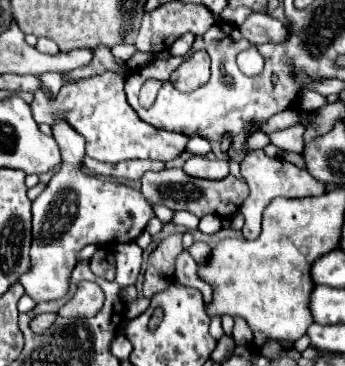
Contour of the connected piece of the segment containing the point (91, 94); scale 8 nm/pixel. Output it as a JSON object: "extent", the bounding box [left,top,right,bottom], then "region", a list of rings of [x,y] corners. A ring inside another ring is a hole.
{"extent":[30,70,188,162],"region":[[[106,70],[104,74],[96,74],[90,78],[82,78],[74,84],[68,84],[66,90],[58,92],[56,96],[56,108],[48,104],[42,90],[34,92],[34,100],[30,104],[32,116],[38,124],[46,122],[52,124],[56,120],[54,112],[64,112],[68,116],[68,122],[72,128],[76,128],[86,138],[86,154],[90,158],[96,158],[100,162],[122,162],[130,158],[150,158],[150,160],[172,160],[178,154],[184,152],[184,146],[188,142],[188,136],[178,132],[168,132],[154,128],[140,120],[140,116],[126,104],[124,94],[124,76],[112,70]]]}

